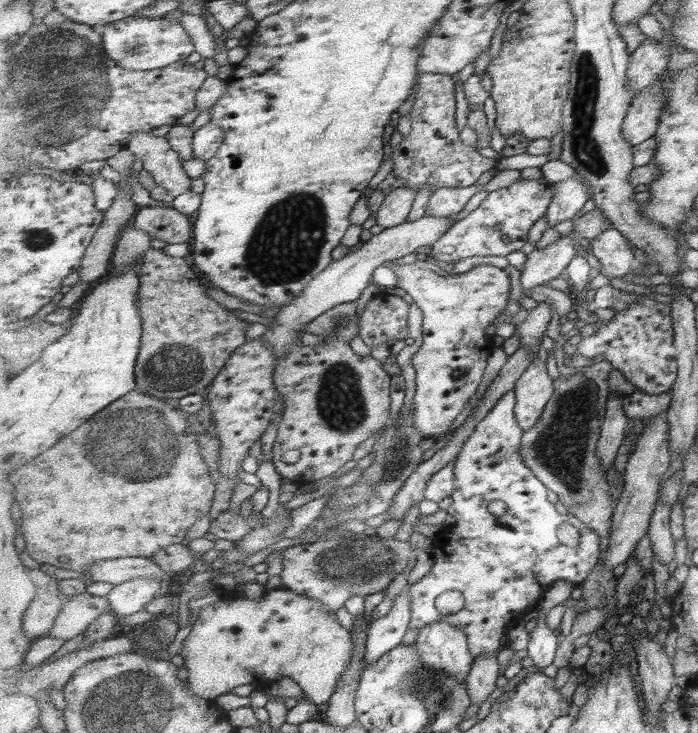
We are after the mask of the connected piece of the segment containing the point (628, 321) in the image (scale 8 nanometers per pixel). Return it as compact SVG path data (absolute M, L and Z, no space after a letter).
M641 298L628 304L626 309L615 311L612 319L601 323L583 304L576 303L574 309L578 318L585 324L594 322L597 326L597 332L585 337L579 344L578 354L589 358L603 355L612 369L622 372L626 380L645 394L668 392L678 379L678 348L674 345L671 305L657 302L653 298Z

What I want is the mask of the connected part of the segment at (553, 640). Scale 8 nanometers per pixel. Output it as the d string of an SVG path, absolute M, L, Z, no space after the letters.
M547 612L539 614L536 627L530 632L530 643L526 648L528 656L533 660L534 666L545 668L549 664L554 664L556 652L560 647L557 642L559 631L549 628L547 624Z

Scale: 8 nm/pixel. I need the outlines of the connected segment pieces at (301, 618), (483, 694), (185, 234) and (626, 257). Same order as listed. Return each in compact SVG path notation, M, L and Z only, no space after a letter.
M226 584L223 586L224 594L221 595L219 601L209 604L202 609L198 620L194 623L187 639L183 642L183 648L179 654L185 661L185 668L188 670L189 675L186 680L186 685L199 696L203 696L204 699L209 699L211 701L214 698L219 698L221 694L227 694L229 690L237 688L237 686L245 686L245 684L250 684L254 686L255 689L265 690L276 680L280 678L285 678L288 676L293 679L298 686L303 690L304 695L311 699L316 704L325 704L325 702L330 702L330 698L334 695L337 690L339 679L345 674L348 666L350 665L352 659L352 650L354 647L354 640L352 632L345 630L337 618L337 614L329 614L325 612L323 604L319 600L313 600L313 598L307 598L308 596L303 596L301 593L295 592L291 589L285 589L281 586L279 588L271 589L266 591L262 600L259 602L253 602L249 598L245 598L245 595L236 595L232 590L233 586L231 584Z
M481 655L472 664L467 676L472 704L480 704L495 692L500 675L500 662L497 655Z
M144 206L133 218L134 227L147 231L153 239L171 244L189 242L193 236L193 219L173 206Z
M607 228L599 236L589 241L592 255L599 261L603 275L627 276L633 273L635 254L631 246L627 246L626 239L615 228Z

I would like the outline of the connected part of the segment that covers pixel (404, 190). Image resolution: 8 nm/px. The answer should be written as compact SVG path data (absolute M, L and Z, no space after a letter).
M397 187L386 195L384 203L376 212L377 224L386 228L403 224L413 208L415 191L407 187Z

